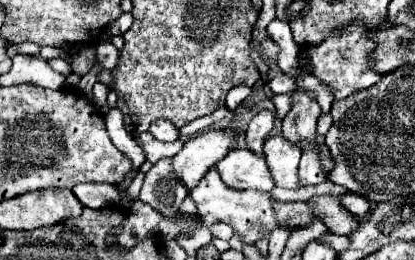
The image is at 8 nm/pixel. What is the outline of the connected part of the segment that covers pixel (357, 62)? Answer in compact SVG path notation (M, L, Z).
M353 20L339 30L331 30L321 44L307 46L309 48L307 50L309 52L309 66L313 68L311 74L319 82L323 82L331 88L331 94L333 94L335 100L343 100L357 90L367 90L369 86L377 84L383 78L383 74L373 70L373 66L375 66L375 56L373 54L375 54L377 44L369 38L371 32L373 30L363 26L361 20L359 22Z

